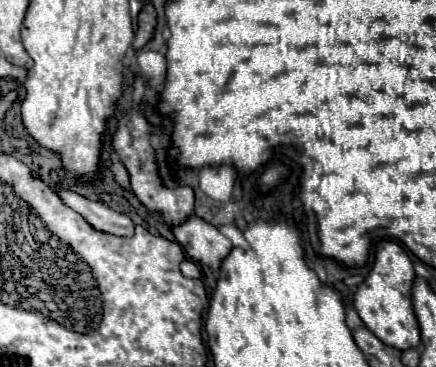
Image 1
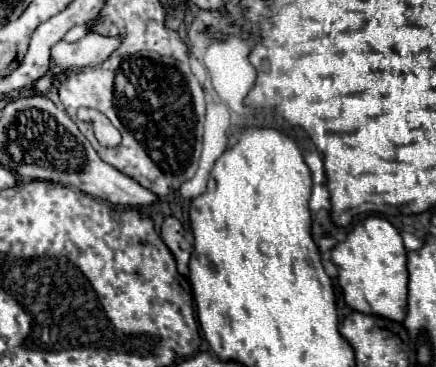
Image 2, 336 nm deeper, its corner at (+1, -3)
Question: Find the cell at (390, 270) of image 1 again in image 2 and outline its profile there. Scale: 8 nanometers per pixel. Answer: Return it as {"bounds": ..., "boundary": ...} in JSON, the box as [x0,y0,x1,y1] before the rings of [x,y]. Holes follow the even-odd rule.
{"bounds":[332,216,408,322],"boundary":[[[368,216],[356,224],[348,238],[332,250],[332,262],[338,266],[338,282],[350,308],[362,314],[374,314],[394,322],[404,322],[408,300],[406,248],[400,232],[380,216]]]}

